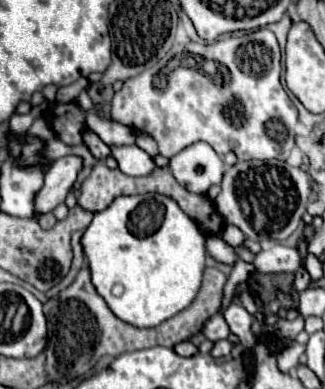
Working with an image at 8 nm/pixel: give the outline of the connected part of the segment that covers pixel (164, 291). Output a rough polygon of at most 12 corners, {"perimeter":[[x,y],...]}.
{"perimeter":[[118,196],[80,242],[96,292],[154,328],[198,294],[206,236]]}

